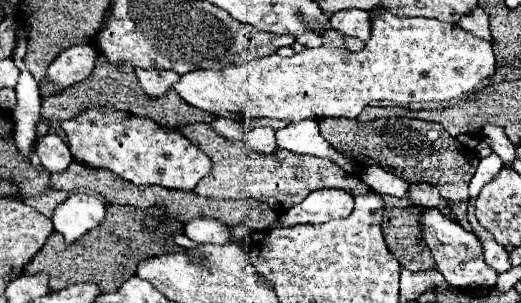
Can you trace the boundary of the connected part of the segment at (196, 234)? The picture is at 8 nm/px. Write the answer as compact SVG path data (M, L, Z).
M199 218L185 224L185 236L197 244L211 242L211 244L225 244L229 240L229 226L221 224L213 218Z

